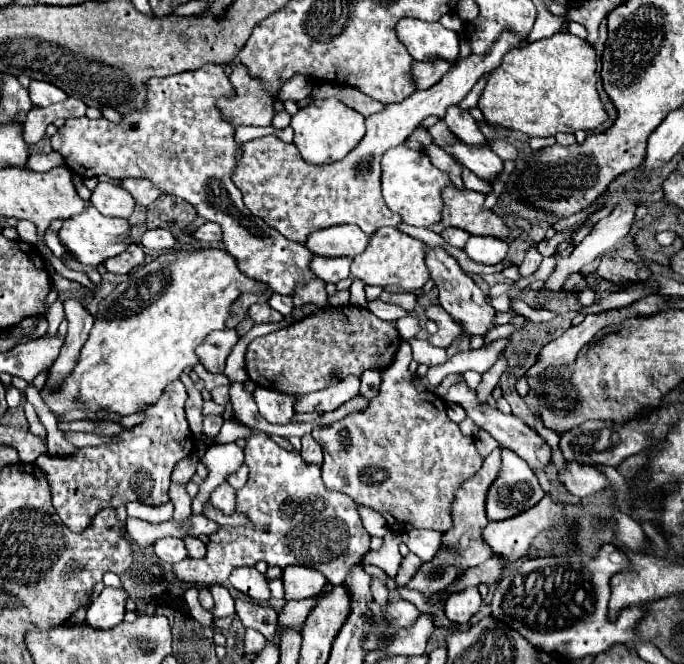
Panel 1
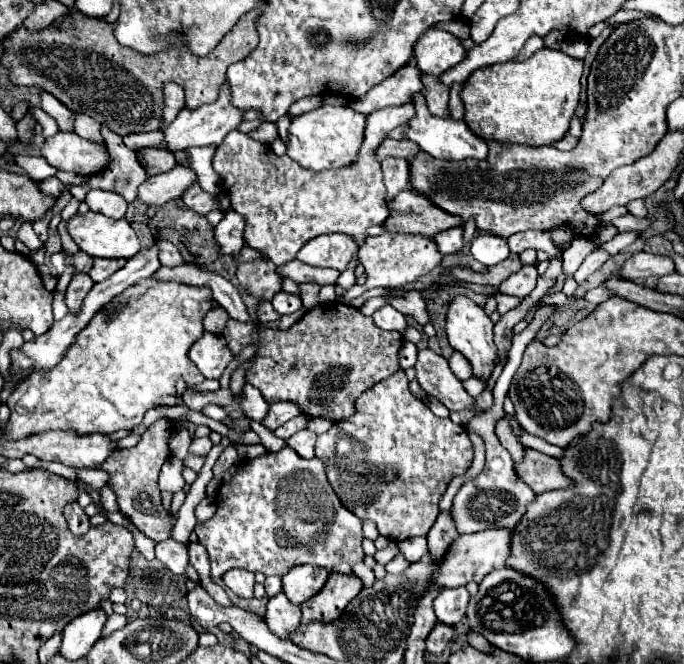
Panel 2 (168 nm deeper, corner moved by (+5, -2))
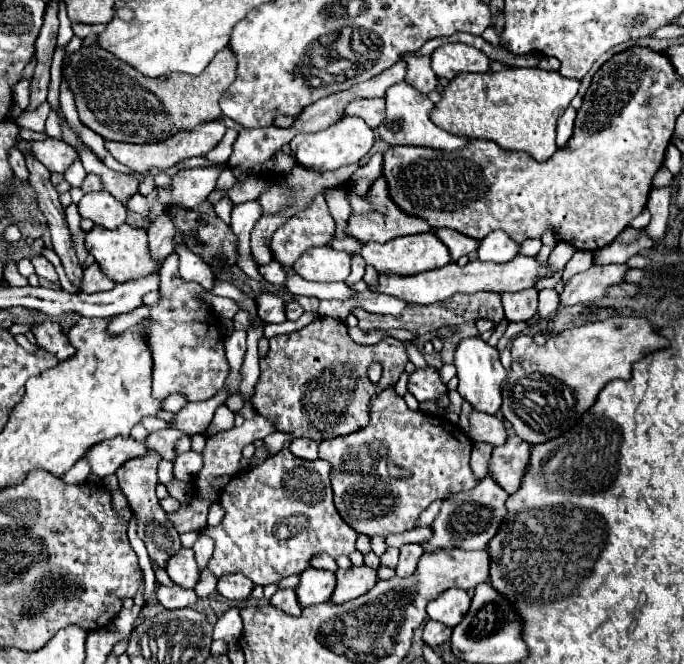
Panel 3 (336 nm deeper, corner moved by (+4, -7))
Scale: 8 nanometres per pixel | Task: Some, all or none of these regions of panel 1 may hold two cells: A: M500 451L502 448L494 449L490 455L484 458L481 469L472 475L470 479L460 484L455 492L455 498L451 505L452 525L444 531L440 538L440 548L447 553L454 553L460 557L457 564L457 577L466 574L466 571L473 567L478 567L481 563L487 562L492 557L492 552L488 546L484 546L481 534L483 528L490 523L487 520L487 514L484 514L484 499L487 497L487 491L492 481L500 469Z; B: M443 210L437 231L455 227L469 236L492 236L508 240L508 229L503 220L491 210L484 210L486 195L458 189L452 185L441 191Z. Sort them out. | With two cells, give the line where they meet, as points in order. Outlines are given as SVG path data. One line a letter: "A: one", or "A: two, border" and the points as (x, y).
A: one
B: one

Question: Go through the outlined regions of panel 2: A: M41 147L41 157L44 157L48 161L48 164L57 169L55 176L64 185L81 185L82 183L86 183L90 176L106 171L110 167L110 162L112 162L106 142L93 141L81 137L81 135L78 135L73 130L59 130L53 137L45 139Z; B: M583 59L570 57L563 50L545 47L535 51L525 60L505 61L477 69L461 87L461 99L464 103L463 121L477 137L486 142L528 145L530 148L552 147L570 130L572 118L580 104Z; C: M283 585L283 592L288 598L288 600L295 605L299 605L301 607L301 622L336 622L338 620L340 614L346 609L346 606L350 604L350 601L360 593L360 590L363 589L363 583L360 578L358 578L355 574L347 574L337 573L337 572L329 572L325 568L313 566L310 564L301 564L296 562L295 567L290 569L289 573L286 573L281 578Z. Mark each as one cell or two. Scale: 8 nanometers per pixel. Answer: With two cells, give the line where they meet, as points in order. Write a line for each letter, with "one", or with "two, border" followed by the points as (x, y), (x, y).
A: two, border (57, 171), (75, 172), (87, 178)
B: one
C: two, border (329, 572), (323, 587), (299, 605)

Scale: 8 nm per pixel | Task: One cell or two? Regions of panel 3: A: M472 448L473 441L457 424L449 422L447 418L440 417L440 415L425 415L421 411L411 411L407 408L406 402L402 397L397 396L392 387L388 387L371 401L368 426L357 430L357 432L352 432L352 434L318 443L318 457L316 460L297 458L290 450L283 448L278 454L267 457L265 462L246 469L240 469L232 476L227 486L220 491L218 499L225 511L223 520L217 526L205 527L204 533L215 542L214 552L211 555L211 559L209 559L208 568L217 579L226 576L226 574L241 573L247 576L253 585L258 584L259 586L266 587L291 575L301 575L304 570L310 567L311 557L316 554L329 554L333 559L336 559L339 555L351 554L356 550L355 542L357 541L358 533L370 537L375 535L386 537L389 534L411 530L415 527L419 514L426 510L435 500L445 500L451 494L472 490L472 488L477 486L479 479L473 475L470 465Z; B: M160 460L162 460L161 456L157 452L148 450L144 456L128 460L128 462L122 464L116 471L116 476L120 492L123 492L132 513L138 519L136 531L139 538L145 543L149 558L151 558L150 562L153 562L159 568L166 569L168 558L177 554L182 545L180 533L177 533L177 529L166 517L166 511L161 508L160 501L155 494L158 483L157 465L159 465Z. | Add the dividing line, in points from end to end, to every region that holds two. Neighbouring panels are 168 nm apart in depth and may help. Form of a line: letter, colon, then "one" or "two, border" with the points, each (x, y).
A: two, border (318, 456), (320, 459), (324, 459), (330, 466), (329, 479), (336, 511), (357, 533)
B: one

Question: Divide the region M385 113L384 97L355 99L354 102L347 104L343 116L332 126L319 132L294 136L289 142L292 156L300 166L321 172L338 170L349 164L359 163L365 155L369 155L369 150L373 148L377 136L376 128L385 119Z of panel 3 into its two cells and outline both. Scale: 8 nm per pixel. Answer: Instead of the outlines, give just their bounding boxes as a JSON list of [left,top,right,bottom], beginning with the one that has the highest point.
[[343,97,386,131],[289,115,376,172]]

